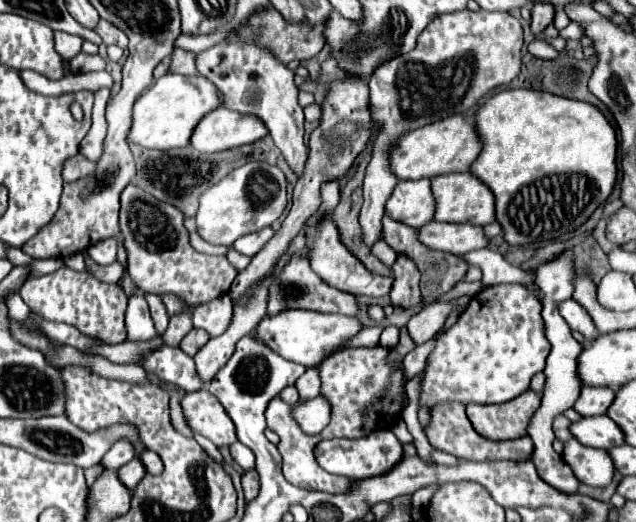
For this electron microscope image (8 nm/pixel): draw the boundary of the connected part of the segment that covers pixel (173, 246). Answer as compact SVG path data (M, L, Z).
M136 184L124 188L120 204L120 232L128 254L128 272L142 292L174 294L186 306L198 306L198 302L208 302L230 290L236 270L224 256L206 256L190 246L184 214L178 208L158 202Z

